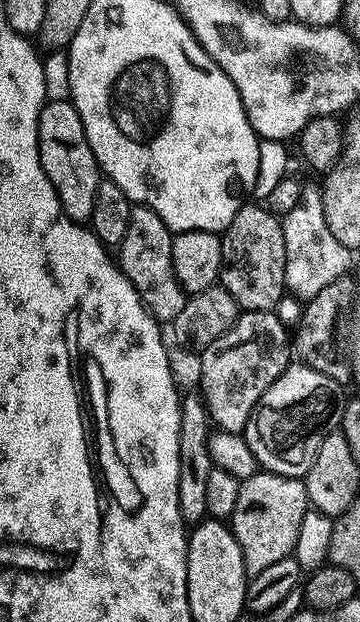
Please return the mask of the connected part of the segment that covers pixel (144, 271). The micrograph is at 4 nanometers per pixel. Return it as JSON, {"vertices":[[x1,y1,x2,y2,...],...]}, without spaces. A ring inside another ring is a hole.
{"vertices":[[134,205,129,211,129,223,119,247,121,271,141,297,145,309,161,324,172,323,179,316,179,312,183,312,187,297,173,271,173,236,174,231,170,230,168,224,150,206]]}

